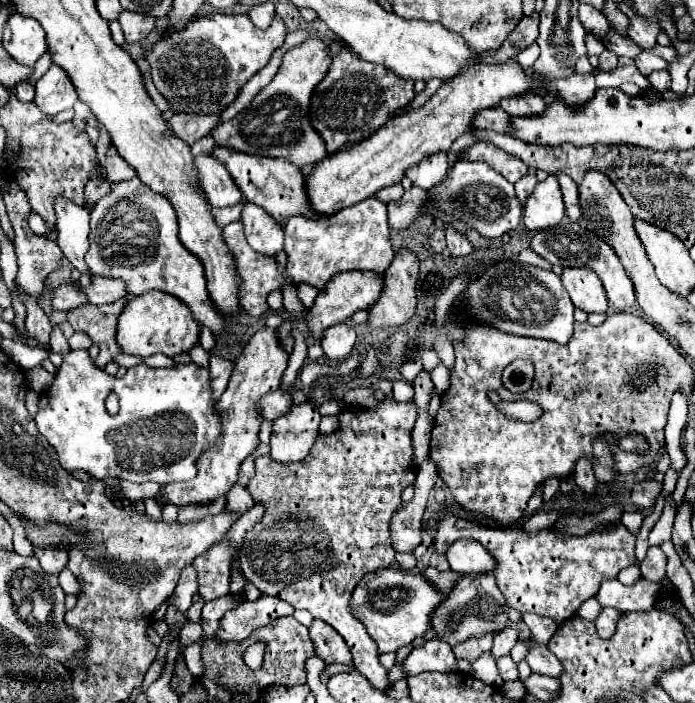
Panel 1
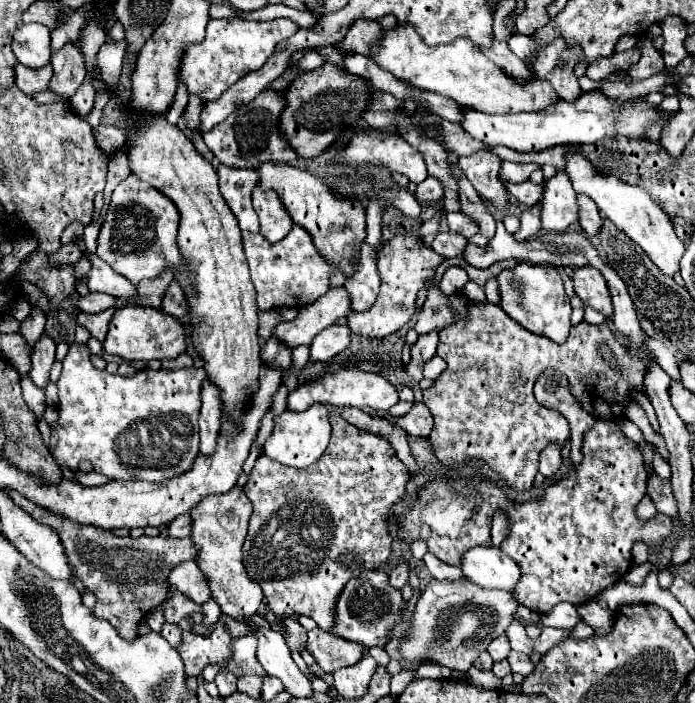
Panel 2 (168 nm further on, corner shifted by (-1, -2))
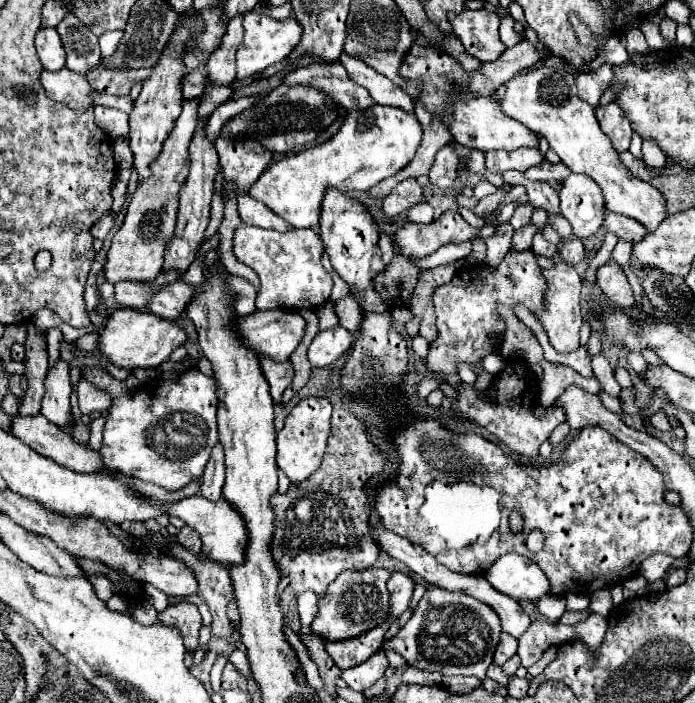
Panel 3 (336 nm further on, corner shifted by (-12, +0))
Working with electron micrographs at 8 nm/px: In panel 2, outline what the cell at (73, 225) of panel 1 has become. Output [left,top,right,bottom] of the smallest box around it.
[73,236,133,298]

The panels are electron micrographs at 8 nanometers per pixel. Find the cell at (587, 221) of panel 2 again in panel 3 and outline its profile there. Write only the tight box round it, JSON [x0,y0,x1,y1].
[604,212,648,244]

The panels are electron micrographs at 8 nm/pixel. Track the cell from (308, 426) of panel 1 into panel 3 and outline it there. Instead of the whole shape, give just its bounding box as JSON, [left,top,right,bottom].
[276,398,332,482]

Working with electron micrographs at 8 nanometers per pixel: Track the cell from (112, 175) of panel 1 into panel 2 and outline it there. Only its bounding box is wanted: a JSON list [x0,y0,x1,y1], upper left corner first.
[83,222,99,252]

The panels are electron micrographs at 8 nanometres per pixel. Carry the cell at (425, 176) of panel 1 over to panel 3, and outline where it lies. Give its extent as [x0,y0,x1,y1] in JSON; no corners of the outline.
[250,106,422,228]

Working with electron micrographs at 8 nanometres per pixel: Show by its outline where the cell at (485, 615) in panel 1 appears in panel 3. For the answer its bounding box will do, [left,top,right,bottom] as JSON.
[380,586,500,680]

